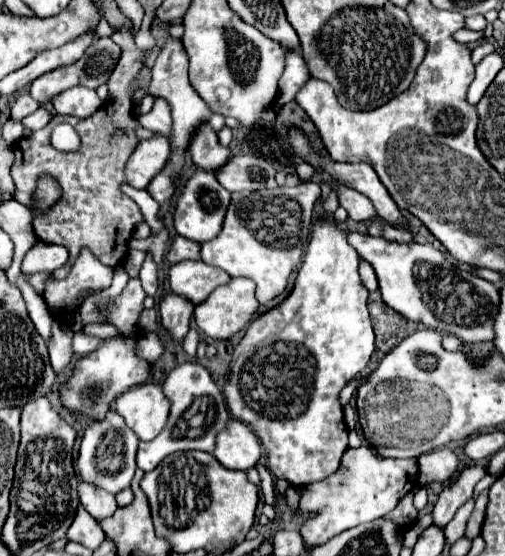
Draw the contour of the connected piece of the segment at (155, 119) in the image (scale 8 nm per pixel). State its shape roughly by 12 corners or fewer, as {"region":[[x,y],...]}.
{"region":[[156,98],[140,117],[143,128],[168,139],[172,118],[167,101]]}

